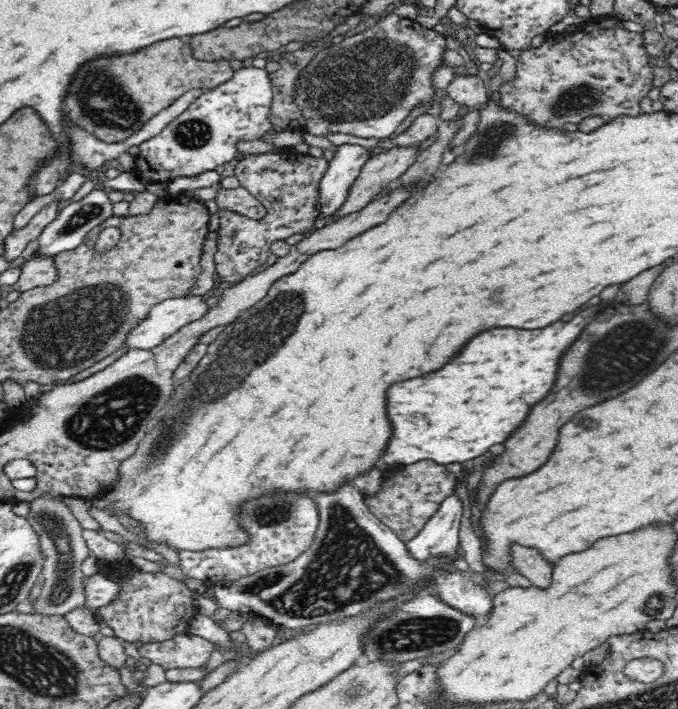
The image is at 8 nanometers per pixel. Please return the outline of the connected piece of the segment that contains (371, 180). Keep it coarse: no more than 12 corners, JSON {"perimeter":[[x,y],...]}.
{"perimeter":[[416,147],[377,151],[353,182],[337,219],[362,210],[396,184]]}

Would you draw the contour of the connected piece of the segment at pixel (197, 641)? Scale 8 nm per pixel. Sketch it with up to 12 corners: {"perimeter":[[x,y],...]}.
{"perimeter":[[195,634],[142,644],[144,662],[171,668],[207,666],[216,645]]}

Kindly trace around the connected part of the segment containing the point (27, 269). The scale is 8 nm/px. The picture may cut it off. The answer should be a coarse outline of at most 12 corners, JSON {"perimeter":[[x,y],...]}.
{"perimeter":[[52,255],[27,257],[16,291],[48,286],[56,280]]}

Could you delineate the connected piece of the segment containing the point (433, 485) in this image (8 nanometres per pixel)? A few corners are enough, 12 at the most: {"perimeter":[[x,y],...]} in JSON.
{"perimeter":[[432,460],[383,472],[365,503],[407,542],[456,492]]}

